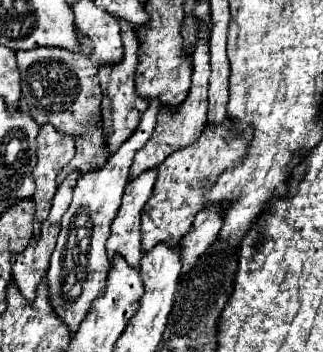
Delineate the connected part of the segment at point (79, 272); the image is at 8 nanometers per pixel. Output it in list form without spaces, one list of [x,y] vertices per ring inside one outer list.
[[[150,101],[150,107],[142,115],[142,121],[134,135],[122,143],[122,147],[106,161],[100,171],[92,171],[78,179],[74,187],[74,199],[62,219],[62,231],[58,235],[58,243],[50,261],[48,269],[48,299],[54,313],[68,325],[70,333],[74,335],[92,309],[92,301],[104,295],[106,289],[106,275],[110,269],[110,261],[106,257],[106,239],[110,237],[110,225],[120,209],[120,201],[124,195],[124,187],[128,183],[128,171],[132,159],[138,149],[150,139],[158,115],[158,101]]]

